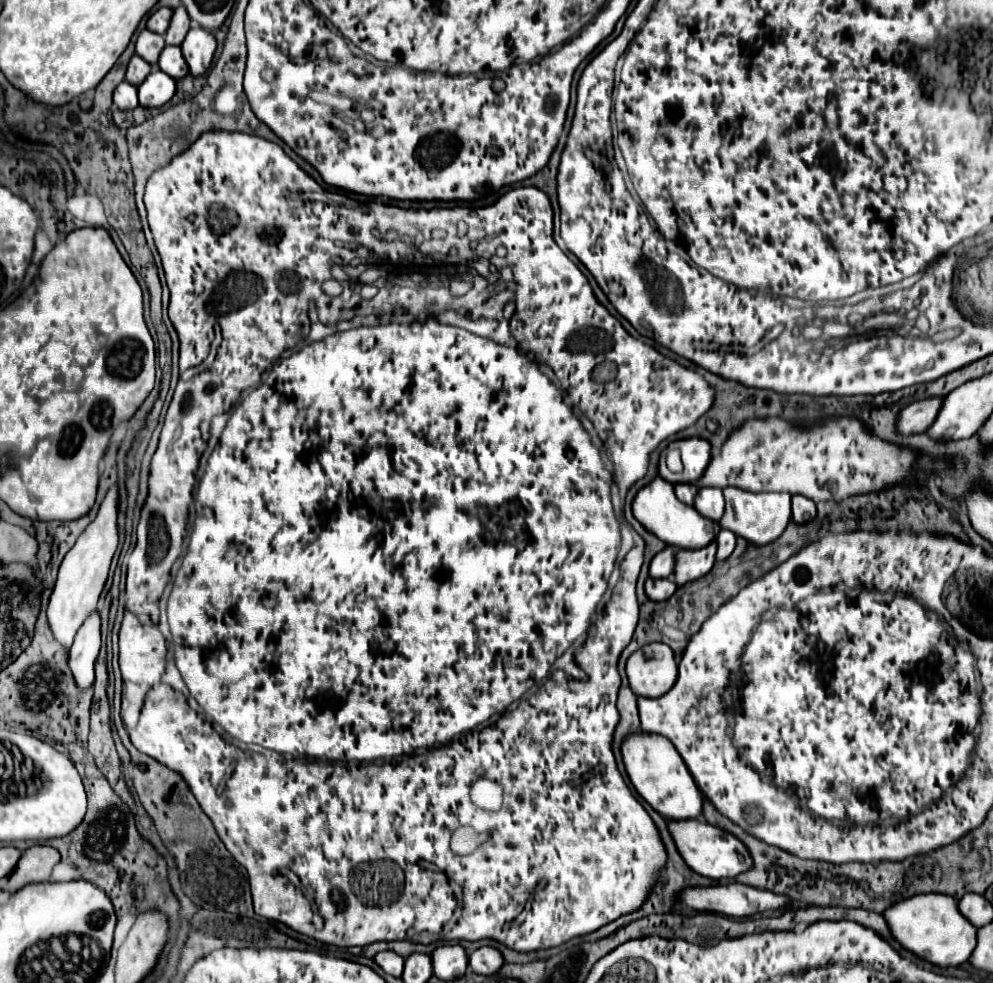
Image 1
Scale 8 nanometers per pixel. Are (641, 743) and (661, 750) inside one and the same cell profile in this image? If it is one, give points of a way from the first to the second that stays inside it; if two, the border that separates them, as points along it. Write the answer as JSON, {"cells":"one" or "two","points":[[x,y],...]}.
{"cells":"one","points":[[651,744]]}

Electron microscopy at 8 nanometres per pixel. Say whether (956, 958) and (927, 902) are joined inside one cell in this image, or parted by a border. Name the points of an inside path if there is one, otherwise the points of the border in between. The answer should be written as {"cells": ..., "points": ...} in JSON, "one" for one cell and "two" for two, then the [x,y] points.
{"cells":"one","points":[[958,956],[937,927]]}

